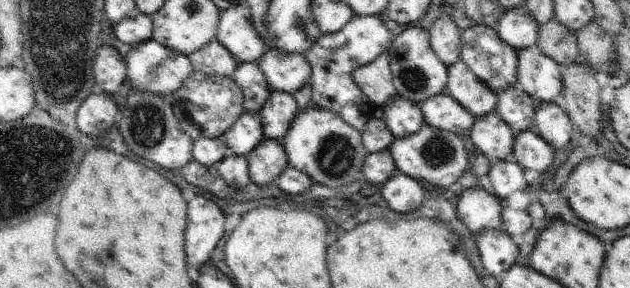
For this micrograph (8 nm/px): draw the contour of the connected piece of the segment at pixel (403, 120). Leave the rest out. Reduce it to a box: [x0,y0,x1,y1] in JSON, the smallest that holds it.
[382,96,424,139]

